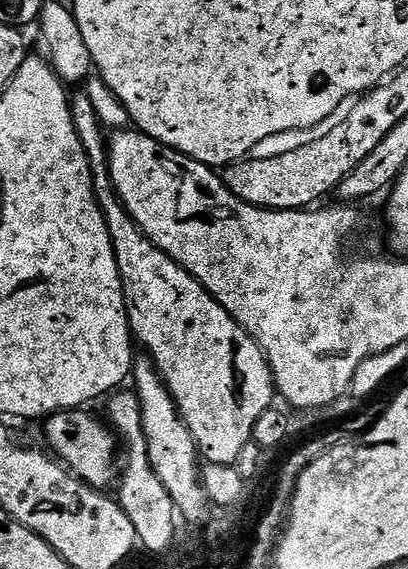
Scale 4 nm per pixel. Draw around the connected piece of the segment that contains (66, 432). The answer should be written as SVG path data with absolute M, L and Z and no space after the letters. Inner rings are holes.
M60 410L46 417L46 447L84 484L96 490L107 490L117 480L117 437L102 419L99 421L93 413L87 411L91 410Z

